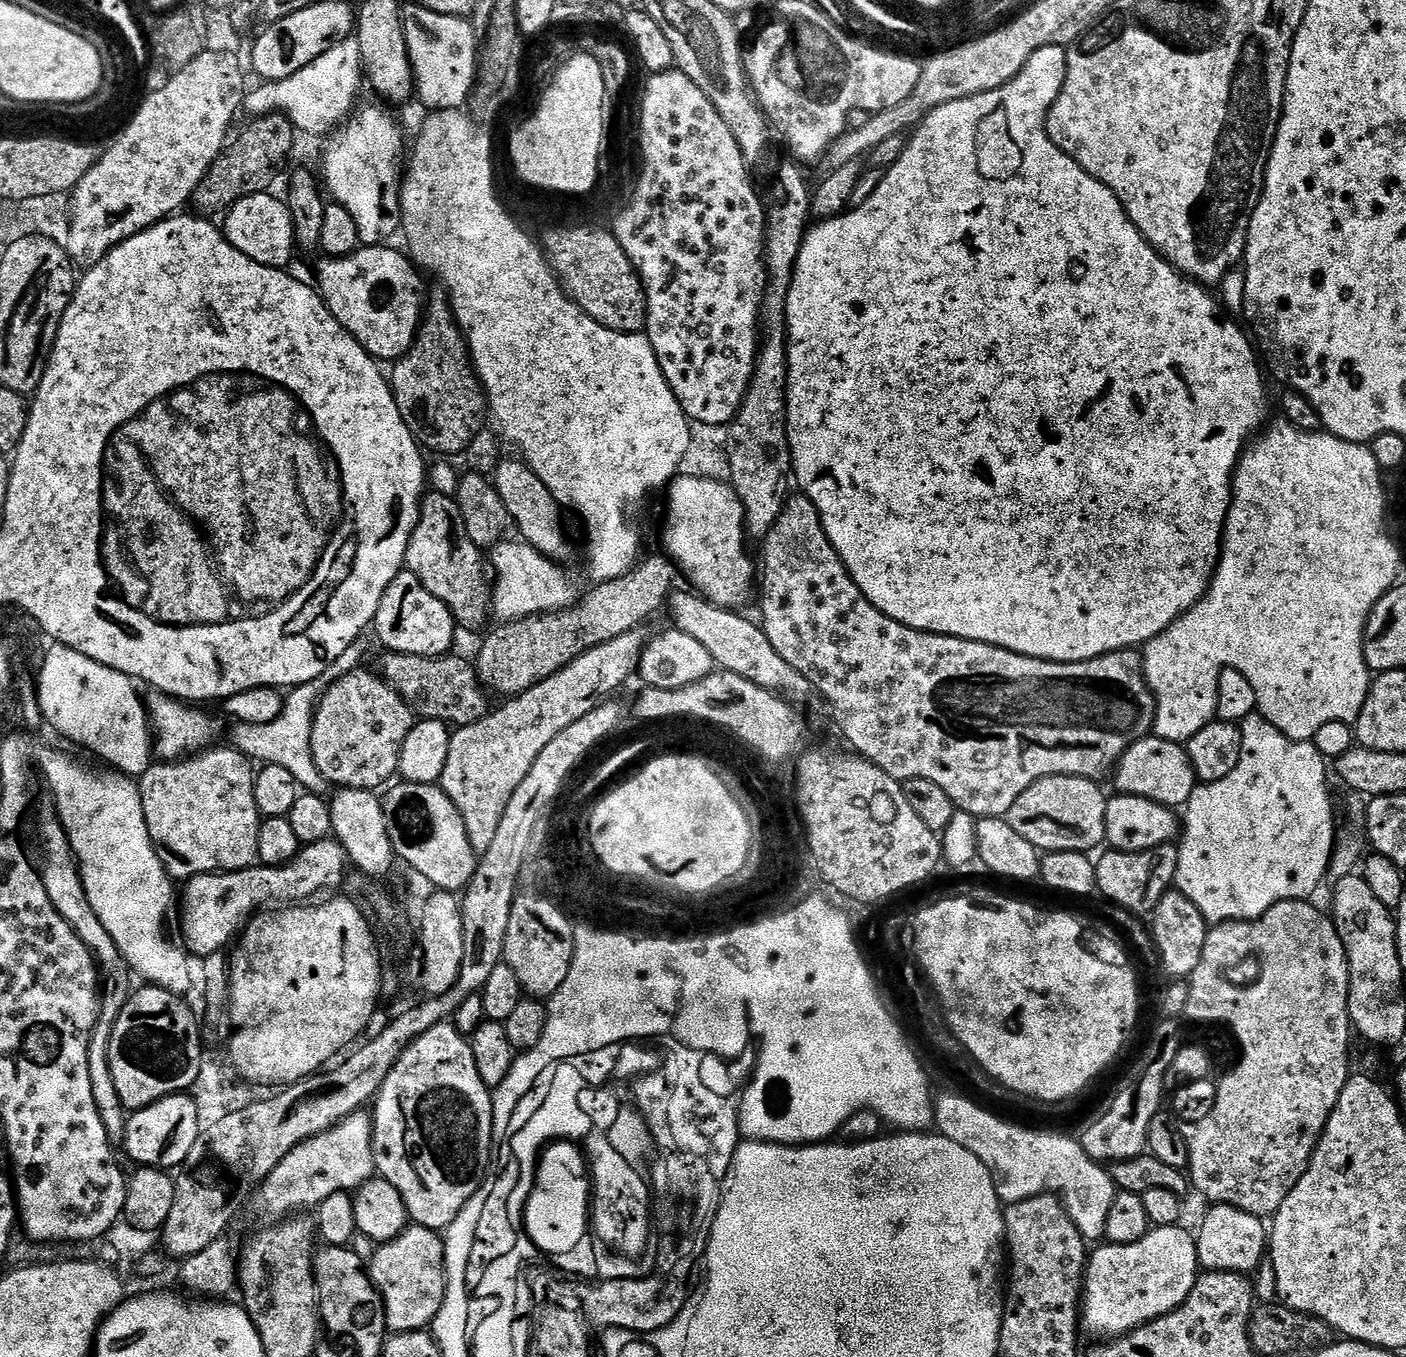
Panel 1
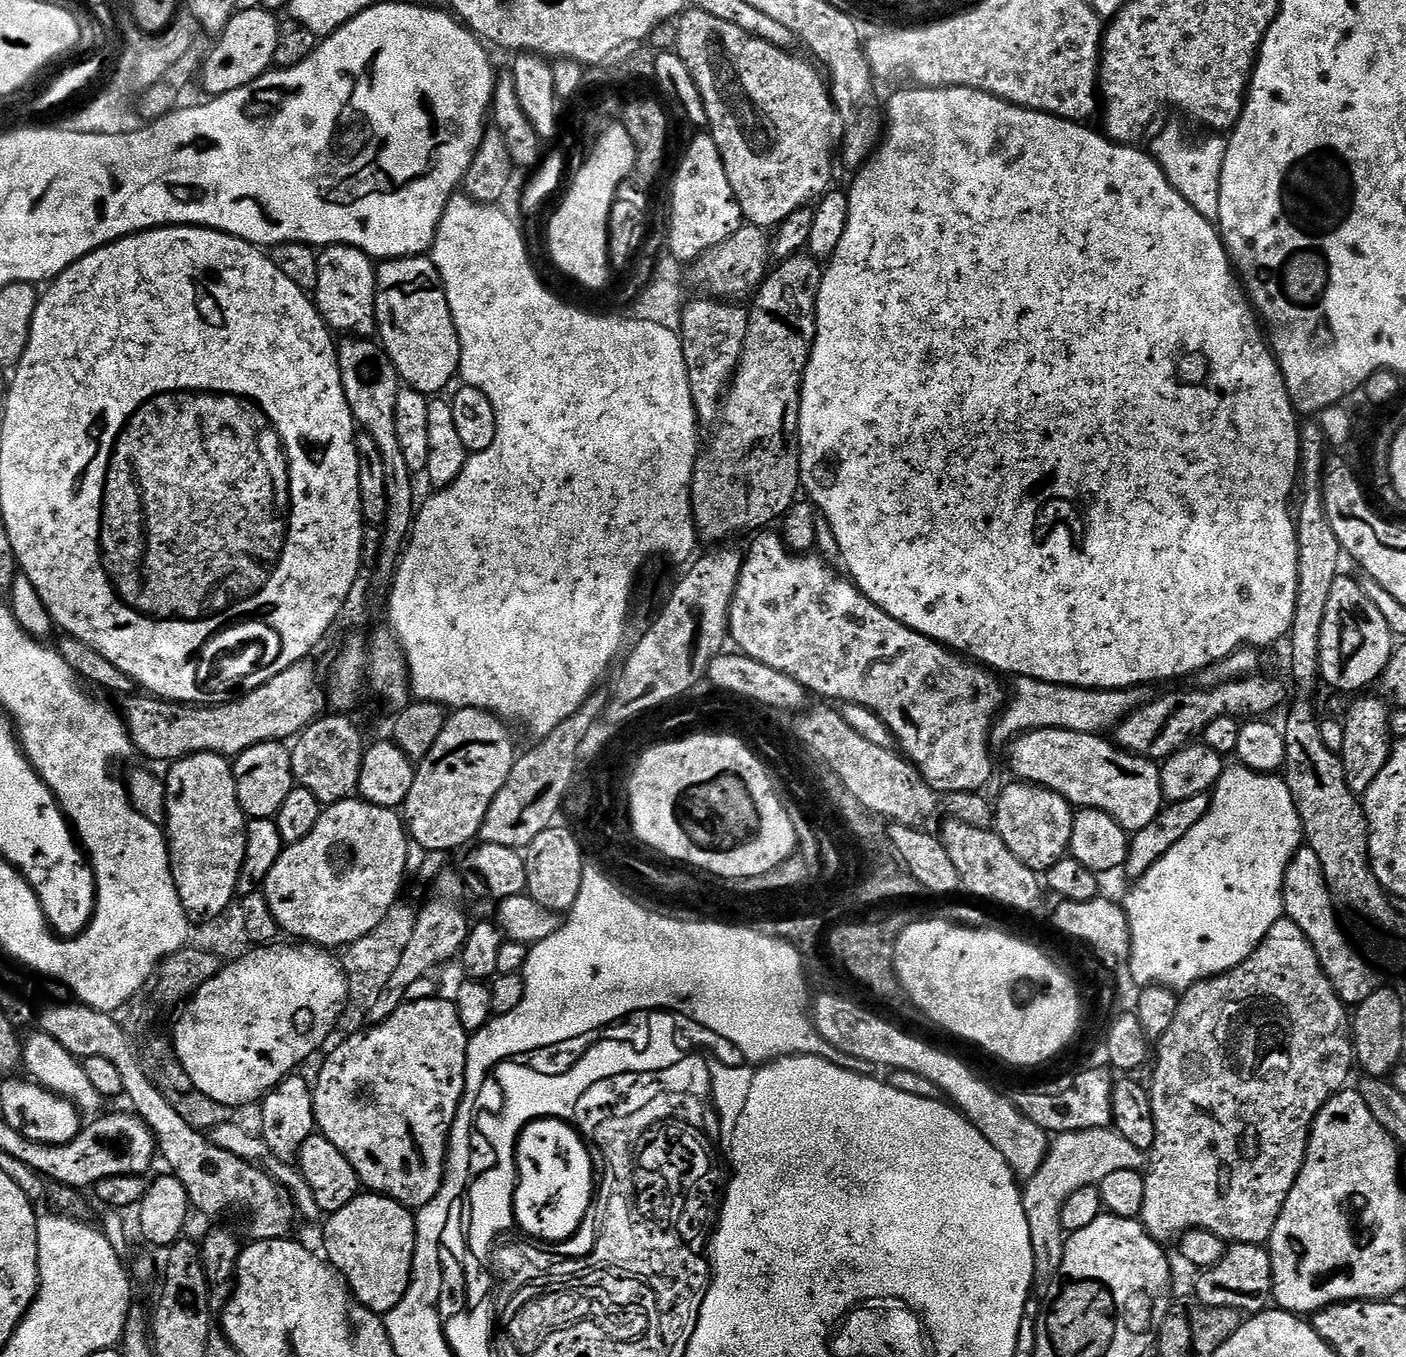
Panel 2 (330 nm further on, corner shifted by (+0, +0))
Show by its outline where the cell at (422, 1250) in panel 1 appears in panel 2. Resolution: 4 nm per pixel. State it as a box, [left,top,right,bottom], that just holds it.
[323,1192,416,1316]

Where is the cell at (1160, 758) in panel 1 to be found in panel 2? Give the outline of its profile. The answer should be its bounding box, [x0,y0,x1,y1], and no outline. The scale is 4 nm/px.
[1008,728,1165,834]

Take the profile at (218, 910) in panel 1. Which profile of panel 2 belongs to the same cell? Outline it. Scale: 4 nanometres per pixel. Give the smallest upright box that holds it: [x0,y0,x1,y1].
[262,798,410,950]

